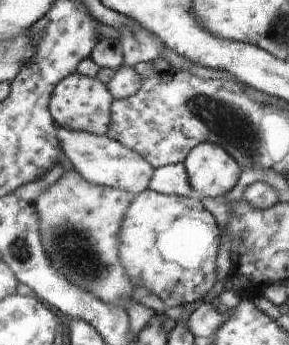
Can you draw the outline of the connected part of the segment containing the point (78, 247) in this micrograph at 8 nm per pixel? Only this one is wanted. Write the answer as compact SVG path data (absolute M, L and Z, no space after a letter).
M72 170L65 172L57 182L54 182L48 190L38 196L36 201L32 202L39 217L39 235L52 265L74 285L89 291L100 301L120 305L124 310L134 303L131 298L134 286L119 262L117 237L120 222L124 219L134 196L133 193L116 188L92 185L90 182L84 181L78 172Z

